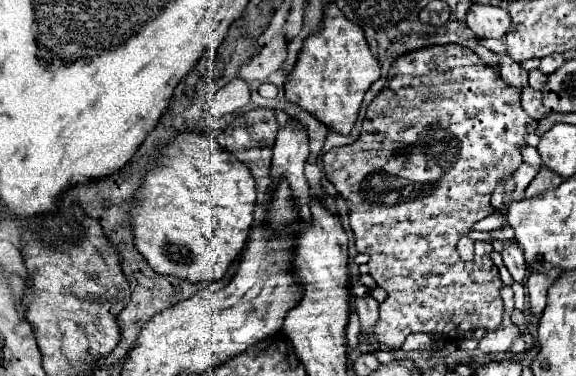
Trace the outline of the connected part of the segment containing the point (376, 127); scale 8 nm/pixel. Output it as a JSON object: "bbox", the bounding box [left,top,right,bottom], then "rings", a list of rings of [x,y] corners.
{"bbox":[324,45,536,339],"rings":[[[432,45],[432,47],[422,47],[408,51],[400,55],[388,71],[388,81],[384,89],[378,93],[378,97],[370,103],[364,123],[362,123],[362,133],[360,137],[344,147],[334,147],[324,155],[324,173],[326,177],[334,183],[338,193],[348,201],[350,207],[350,227],[356,235],[356,249],[364,249],[362,253],[370,255],[370,275],[376,279],[378,287],[382,287],[388,293],[388,299],[380,305],[380,317],[376,325],[402,325],[406,327],[408,333],[440,333],[440,335],[450,335],[450,339],[460,339],[464,337],[470,329],[474,327],[484,327],[486,331],[494,331],[502,323],[504,315],[504,305],[502,305],[502,295],[500,289],[504,283],[500,281],[498,267],[494,265],[492,257],[488,253],[482,253],[482,257],[474,257],[472,261],[462,261],[460,255],[456,253],[456,243],[460,237],[468,235],[480,219],[488,217],[494,213],[494,207],[490,205],[490,195],[500,179],[508,179],[512,171],[518,169],[522,163],[522,155],[518,151],[520,145],[524,145],[524,137],[528,133],[536,131],[536,121],[522,109],[520,105],[520,91],[510,89],[498,77],[498,71],[494,67],[488,67],[474,51],[462,45]]]}

